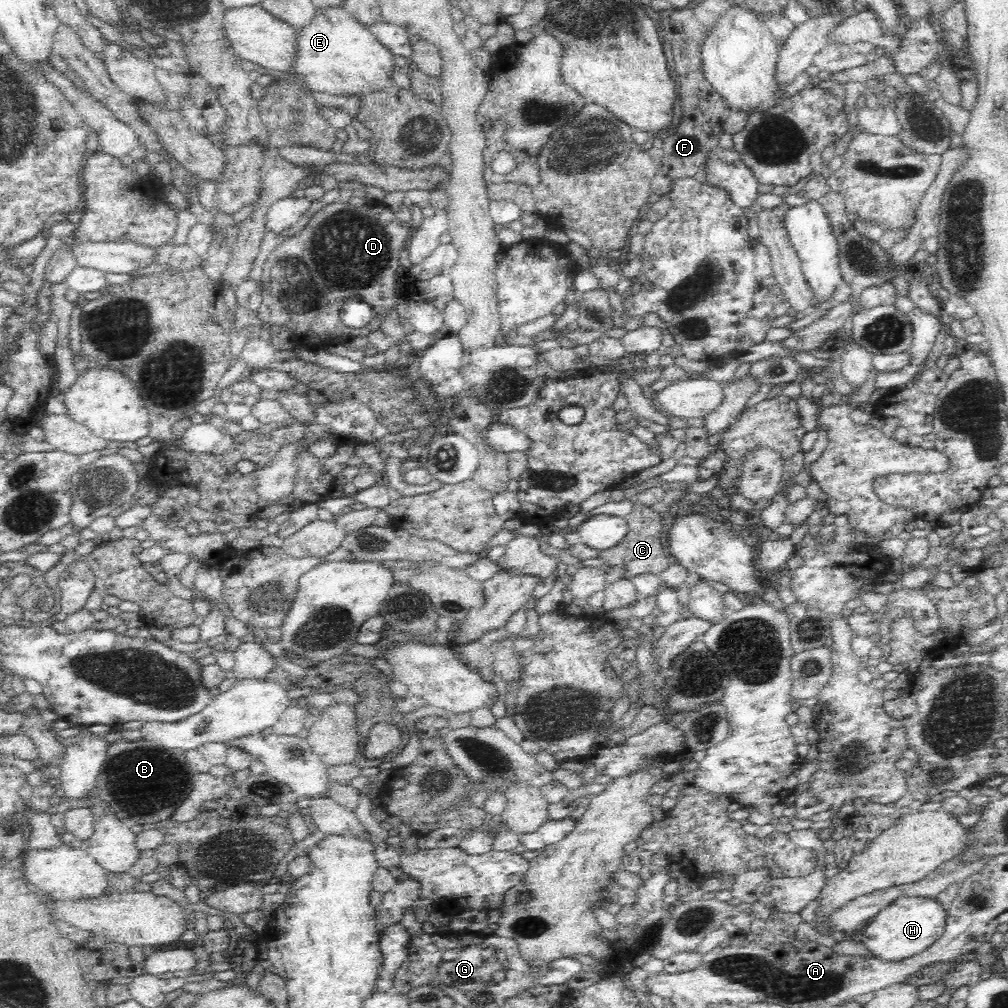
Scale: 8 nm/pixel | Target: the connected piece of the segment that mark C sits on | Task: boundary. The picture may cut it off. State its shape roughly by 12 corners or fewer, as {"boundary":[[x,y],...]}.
{"boundary":[[634,503],[628,532],[599,551],[622,578],[659,574],[670,565],[662,515]]}

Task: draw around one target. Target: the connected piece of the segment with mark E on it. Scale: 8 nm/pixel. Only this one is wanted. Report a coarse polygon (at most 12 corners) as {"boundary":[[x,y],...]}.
{"boundary":[[341,7],[295,29],[291,72],[314,92],[394,84],[393,56]]}

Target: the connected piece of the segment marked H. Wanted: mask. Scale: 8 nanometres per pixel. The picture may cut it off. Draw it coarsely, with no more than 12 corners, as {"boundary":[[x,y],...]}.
{"boundary":[[900,895],[862,930],[871,956],[901,959],[944,934],[936,897]]}

